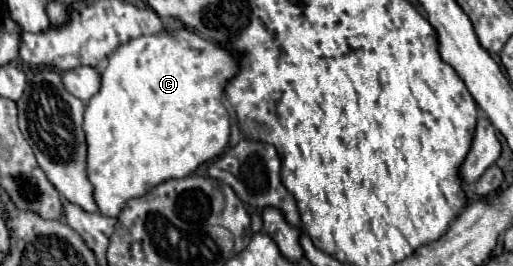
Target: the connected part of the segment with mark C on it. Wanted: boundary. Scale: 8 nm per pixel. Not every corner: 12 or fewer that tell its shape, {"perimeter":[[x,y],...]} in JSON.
{"perimeter":[[193,30],[109,56],[87,102],[103,216],[225,150],[237,58]]}

